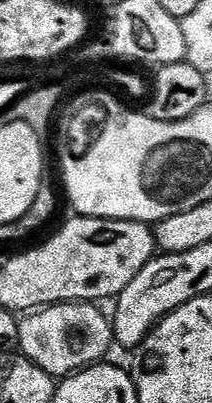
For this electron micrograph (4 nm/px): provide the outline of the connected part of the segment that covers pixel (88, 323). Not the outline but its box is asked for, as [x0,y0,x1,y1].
[17,303,115,379]

